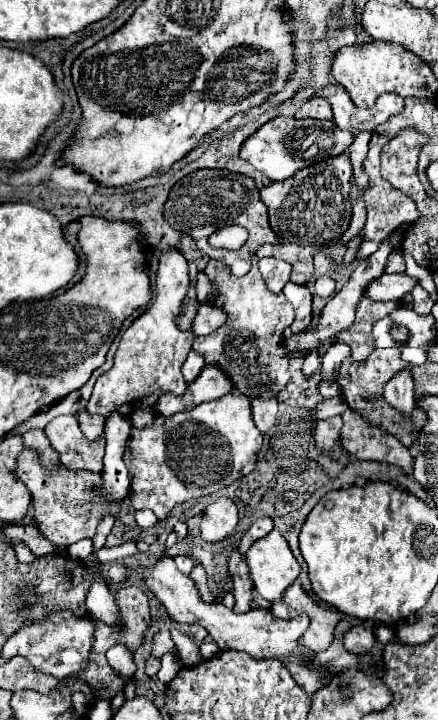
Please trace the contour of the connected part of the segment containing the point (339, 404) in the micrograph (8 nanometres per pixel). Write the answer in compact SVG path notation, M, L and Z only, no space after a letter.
M341 397L325 399L317 405L317 419L329 419L329 417L341 415L345 409L347 409L347 403Z

